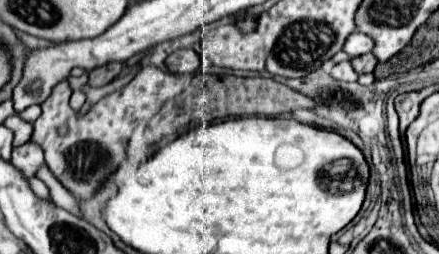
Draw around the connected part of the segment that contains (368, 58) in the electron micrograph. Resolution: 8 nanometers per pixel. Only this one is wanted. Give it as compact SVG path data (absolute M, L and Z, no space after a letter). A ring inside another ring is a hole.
M365 54L365 56L357 56L351 60L351 66L357 74L369 74L375 70L377 66L377 58L373 58L373 54Z

